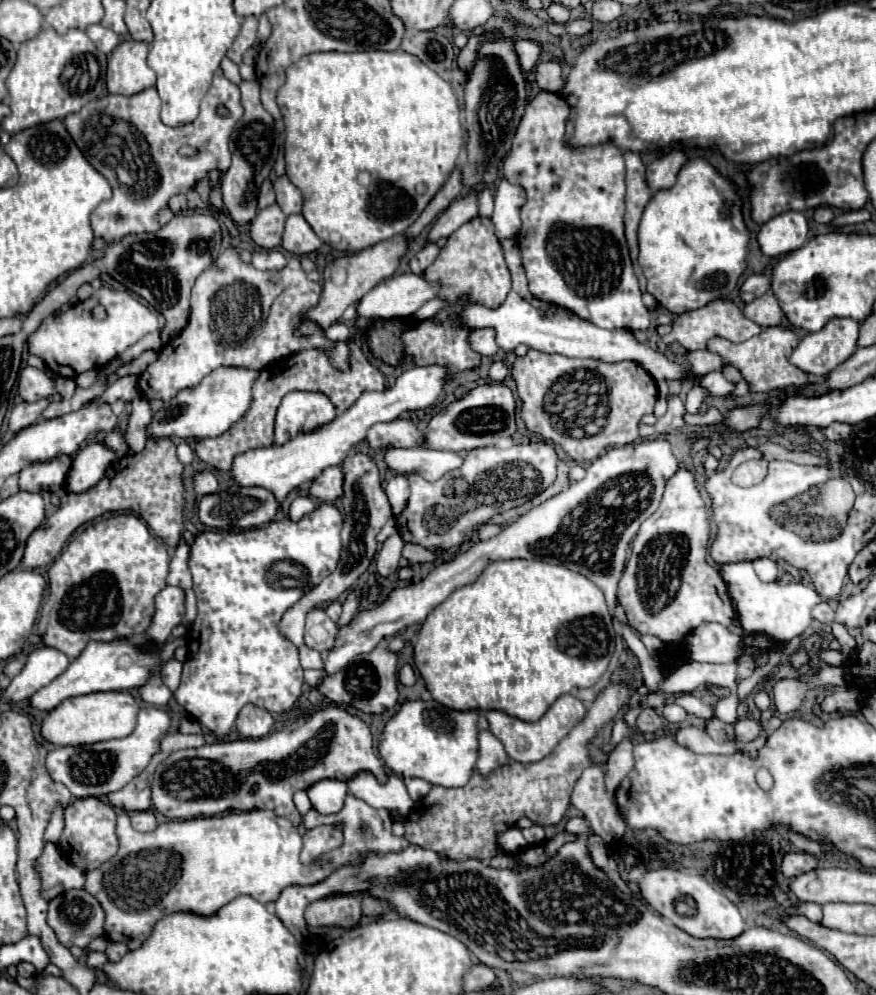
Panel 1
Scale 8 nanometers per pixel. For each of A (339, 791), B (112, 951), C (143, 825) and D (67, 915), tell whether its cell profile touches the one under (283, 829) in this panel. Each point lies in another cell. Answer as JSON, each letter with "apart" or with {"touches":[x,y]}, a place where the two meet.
{"A":{"touches":[343,804]},"B":{"touches":[120,941]},"C":{"touches":[137,829]},"D":{"touches":[97,900]}}

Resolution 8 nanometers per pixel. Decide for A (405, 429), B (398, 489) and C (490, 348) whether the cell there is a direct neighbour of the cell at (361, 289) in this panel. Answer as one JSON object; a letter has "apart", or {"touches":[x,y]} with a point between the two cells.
{"A":"apart","B":"apart","C":"apart"}

